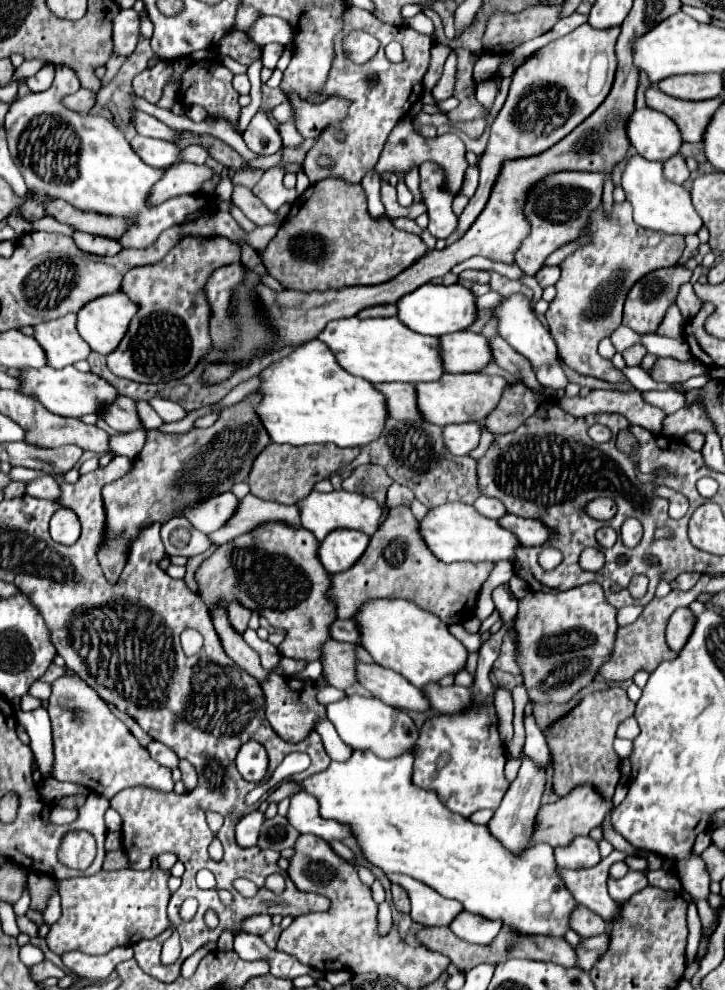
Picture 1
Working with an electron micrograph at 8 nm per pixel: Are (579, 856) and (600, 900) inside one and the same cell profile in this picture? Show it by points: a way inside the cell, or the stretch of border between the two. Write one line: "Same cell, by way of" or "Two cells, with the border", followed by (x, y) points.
Two cells, with the border (558, 867), (571, 870), (589, 869), (593, 868), (593, 866), (597, 866), (597, 864), (599, 864), (599, 862), (601, 862), (602, 859)

